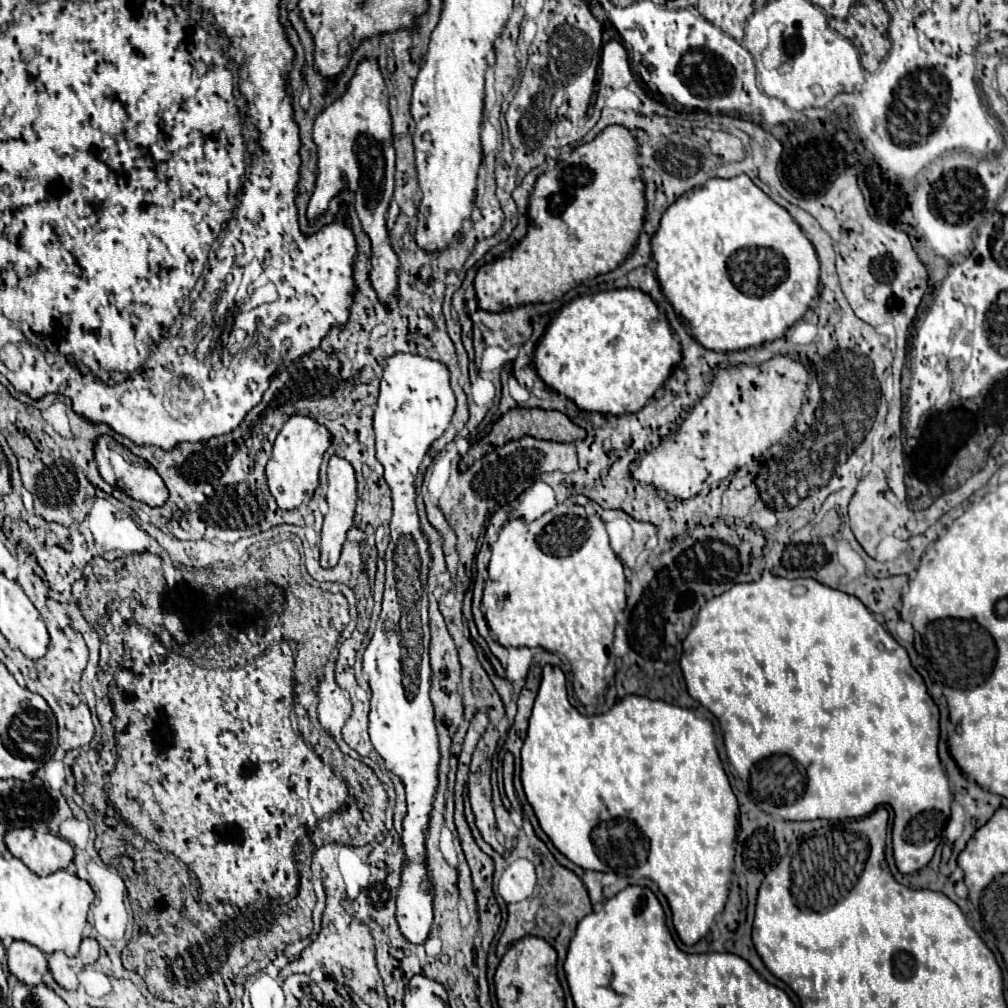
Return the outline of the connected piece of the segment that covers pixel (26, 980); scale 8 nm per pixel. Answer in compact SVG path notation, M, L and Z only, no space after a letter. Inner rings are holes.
M15 940L7 950L7 958L9 958L9 972L27 986L41 984L43 974L49 970L45 954L29 942Z

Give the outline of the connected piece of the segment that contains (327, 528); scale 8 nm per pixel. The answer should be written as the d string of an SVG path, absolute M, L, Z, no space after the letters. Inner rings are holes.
M333 456L329 460L329 470L327 470L327 478L329 478L329 490L327 490L327 504L329 504L329 512L325 514L325 522L323 522L323 534L321 534L321 566L323 568L333 568L339 562L341 556L341 548L347 540L347 532L351 530L353 524L353 514L355 514L355 502L357 502L357 484L355 484L355 470L353 466L343 460Z

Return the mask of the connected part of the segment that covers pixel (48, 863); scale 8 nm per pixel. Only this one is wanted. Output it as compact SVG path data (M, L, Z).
M33 828L9 830L5 844L9 852L37 876L53 874L73 862L73 846L49 832L35 832Z

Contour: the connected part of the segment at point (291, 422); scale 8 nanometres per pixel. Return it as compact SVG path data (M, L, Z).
M297 414L285 422L285 426L281 428L275 440L273 456L267 462L267 470L265 470L269 490L281 508L293 510L307 498L313 498L319 486L319 466L329 446L331 446L331 432L317 420Z

